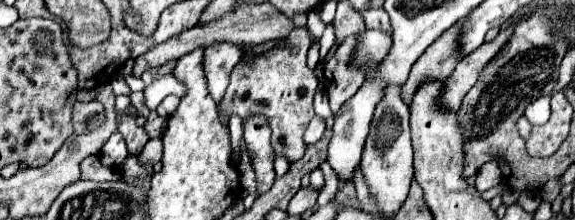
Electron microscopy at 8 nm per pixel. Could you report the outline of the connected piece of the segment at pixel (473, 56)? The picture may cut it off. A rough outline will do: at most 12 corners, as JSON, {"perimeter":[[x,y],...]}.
{"perimeter":[[520,21],[502,29],[458,63],[442,103],[458,111],[486,63],[506,45]]}

